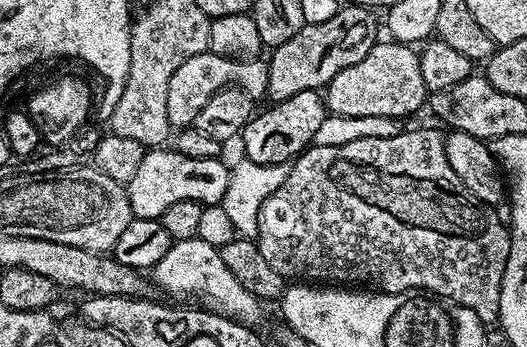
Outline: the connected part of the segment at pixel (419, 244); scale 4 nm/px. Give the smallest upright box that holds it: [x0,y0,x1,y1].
[254,130,510,324]

